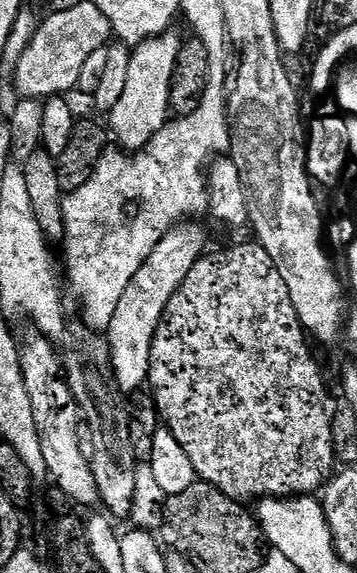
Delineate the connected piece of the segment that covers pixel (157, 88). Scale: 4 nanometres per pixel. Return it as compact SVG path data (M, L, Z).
M175 31L162 33L134 46L129 59L129 76L125 78L125 92L117 99L117 107L109 114L109 133L127 151L142 151L169 120L171 109L171 80L177 63L181 37Z

